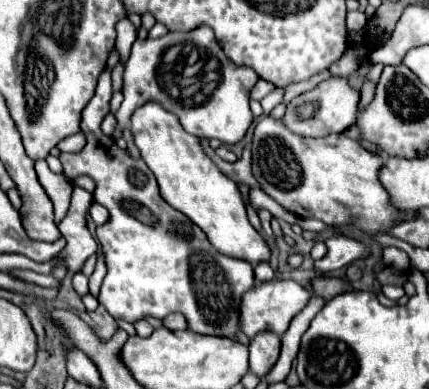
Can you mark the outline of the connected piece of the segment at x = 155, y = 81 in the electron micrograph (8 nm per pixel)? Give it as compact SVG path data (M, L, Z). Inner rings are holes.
M207 26L193 32L169 32L157 40L135 40L131 56L125 64L125 100L115 112L117 130L113 138L117 140L122 137L123 126L129 124L129 118L137 106L157 102L167 112L175 114L189 134L217 138L223 144L237 144L253 122L253 114L249 110L249 92L257 80L259 76L255 70L235 66L231 60L227 60L211 28ZM195 64L201 64L197 72L185 70L187 66Z

